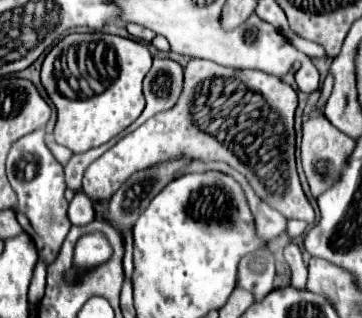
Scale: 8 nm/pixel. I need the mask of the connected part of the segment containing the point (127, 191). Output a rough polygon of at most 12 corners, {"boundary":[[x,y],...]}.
{"boundary":[[169,159],[133,175],[111,203],[93,199],[95,211],[133,227],[169,181],[185,173],[225,169],[221,161]]}

